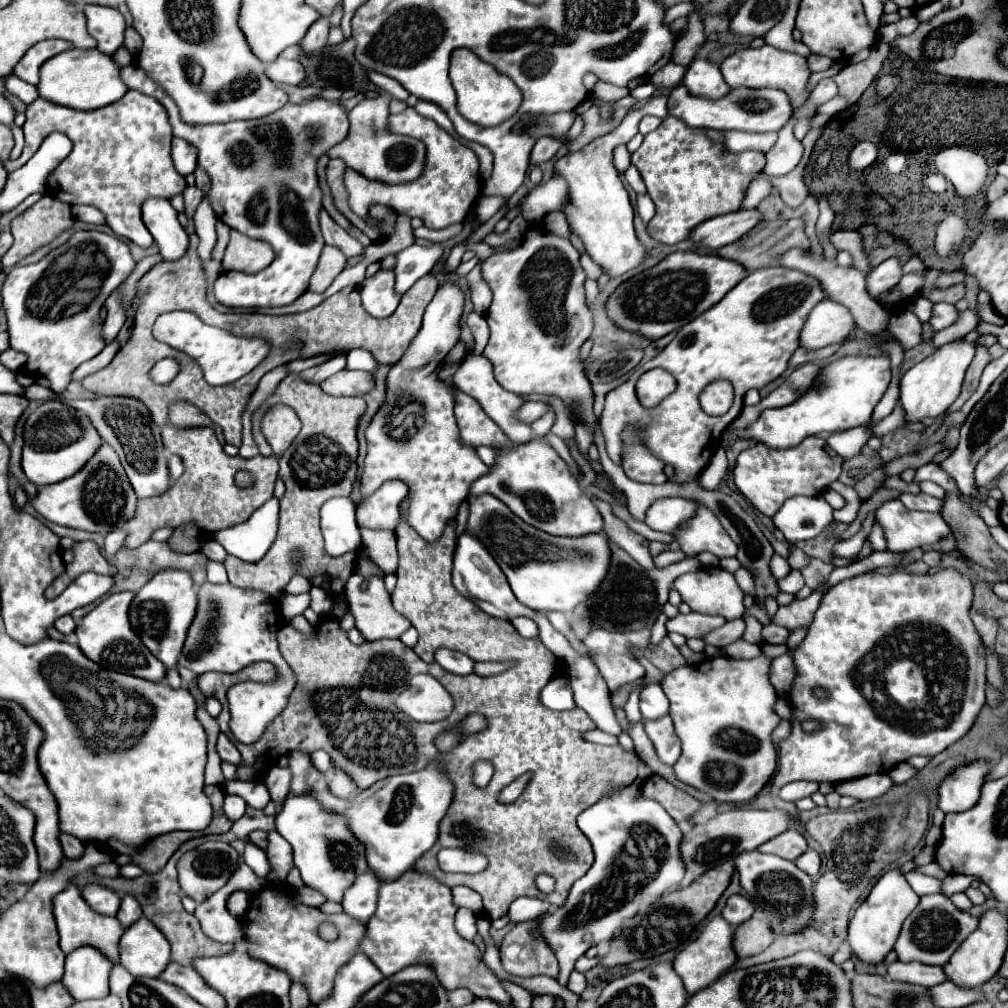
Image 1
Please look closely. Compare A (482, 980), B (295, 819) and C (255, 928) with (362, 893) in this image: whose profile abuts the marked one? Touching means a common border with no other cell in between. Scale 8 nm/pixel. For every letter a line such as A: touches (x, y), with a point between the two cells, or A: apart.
A: touches (376, 903)
B: touches (352, 884)
C: touches (353, 917)

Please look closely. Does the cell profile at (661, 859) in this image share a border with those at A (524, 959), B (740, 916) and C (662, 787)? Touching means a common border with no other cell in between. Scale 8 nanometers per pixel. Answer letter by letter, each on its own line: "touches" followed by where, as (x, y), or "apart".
A: touches (548, 947)
B: apart
C: touches (662, 807)

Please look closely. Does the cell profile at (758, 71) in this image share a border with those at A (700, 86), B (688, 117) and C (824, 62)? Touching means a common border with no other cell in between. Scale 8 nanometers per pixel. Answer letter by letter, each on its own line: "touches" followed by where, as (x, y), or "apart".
A: touches (723, 77)
B: touches (771, 88)
C: touches (807, 65)

